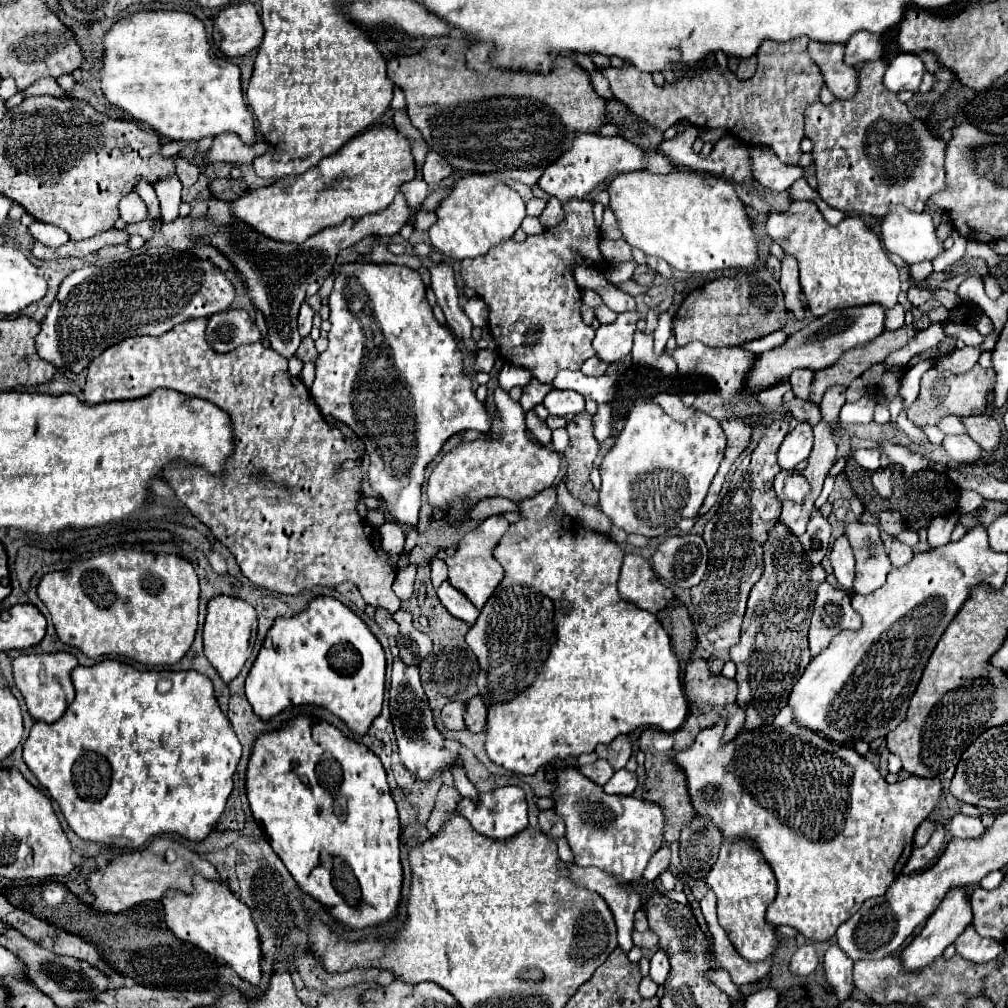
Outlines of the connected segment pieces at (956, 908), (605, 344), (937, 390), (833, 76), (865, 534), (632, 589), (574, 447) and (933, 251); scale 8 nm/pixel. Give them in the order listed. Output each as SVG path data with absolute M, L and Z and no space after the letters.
M955 888L945 896L945 902L931 914L931 918L927 920L925 928L921 930L919 936L913 938L913 942L901 950L899 960L903 970L907 972L919 972L923 968L927 968L931 962L935 962L943 950L955 942L955 938L965 930L965 926L973 920L973 912L971 912L971 904L967 902L967 892L963 888Z
M625 312L625 314L619 314L613 324L601 324L593 338L595 356L607 366L611 362L623 360L631 352L635 322L637 322L637 314Z
M975 364L965 374L951 374L951 372L939 372L939 370L927 370L921 378L921 392L917 400L905 408L907 418L917 426L937 426L947 414L955 416L973 416L973 414L985 414L987 408L987 394L995 386L995 370L993 368L981 368Z
M809 42L809 54L813 62L819 66L827 88L835 98L853 98L859 82L859 72L853 66L843 62L845 46L841 44L821 44Z
M847 522L843 534L851 542L855 554L855 592L871 594L873 590L881 588L889 570L891 560L883 548L881 530L873 524L865 522Z
M627 554L623 560L619 594L623 600L633 602L653 614L659 612L667 604L667 600L673 598L673 592L657 580L647 560L637 554Z
M587 412L575 416L567 424L567 432L571 438L571 444L563 454L567 460L567 490L571 492L573 498L581 500L585 506L597 508L599 494L589 480L589 472L599 452L599 442L593 436L591 416Z
M903 206L893 208L881 222L881 238L889 252L899 254L909 266L933 260L945 252L933 218L927 212L909 212Z

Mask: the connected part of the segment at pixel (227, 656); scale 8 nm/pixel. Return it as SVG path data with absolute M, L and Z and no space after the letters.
M217 596L207 604L203 648L205 648L207 660L219 672L225 684L229 684L245 666L247 658L253 652L255 636L257 636L257 614L251 604L243 602L241 598L231 598L231 596Z

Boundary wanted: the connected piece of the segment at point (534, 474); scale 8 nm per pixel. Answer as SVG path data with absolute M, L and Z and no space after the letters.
M497 386L491 430L473 442L461 440L443 456L427 480L427 498L433 510L443 512L447 526L455 532L461 532L469 522L469 512L479 500L501 496L513 502L523 502L553 486L557 476L559 454L551 448L535 444L527 436L525 412L521 404L513 402L509 394Z

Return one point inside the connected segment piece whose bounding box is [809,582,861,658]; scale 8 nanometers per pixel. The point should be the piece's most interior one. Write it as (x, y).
(832, 613)

